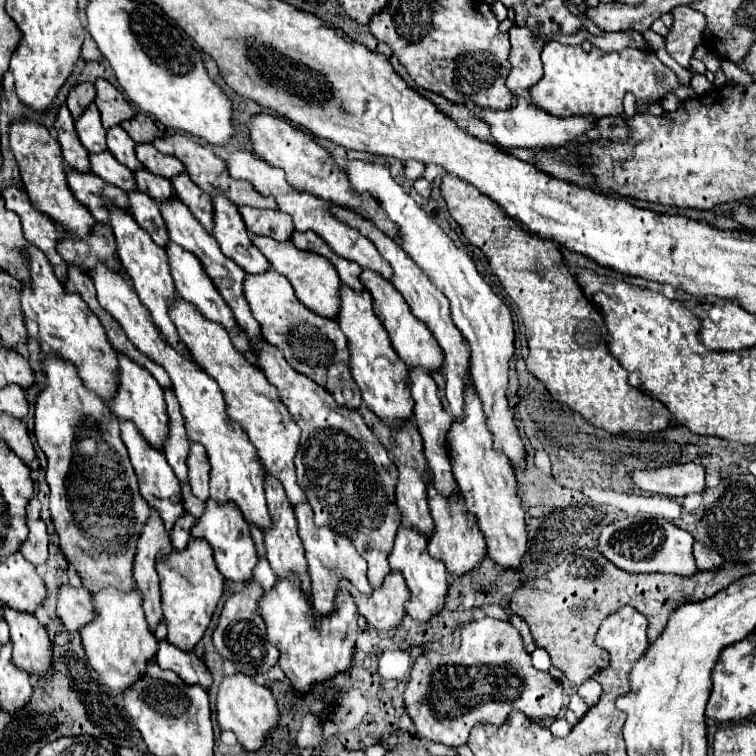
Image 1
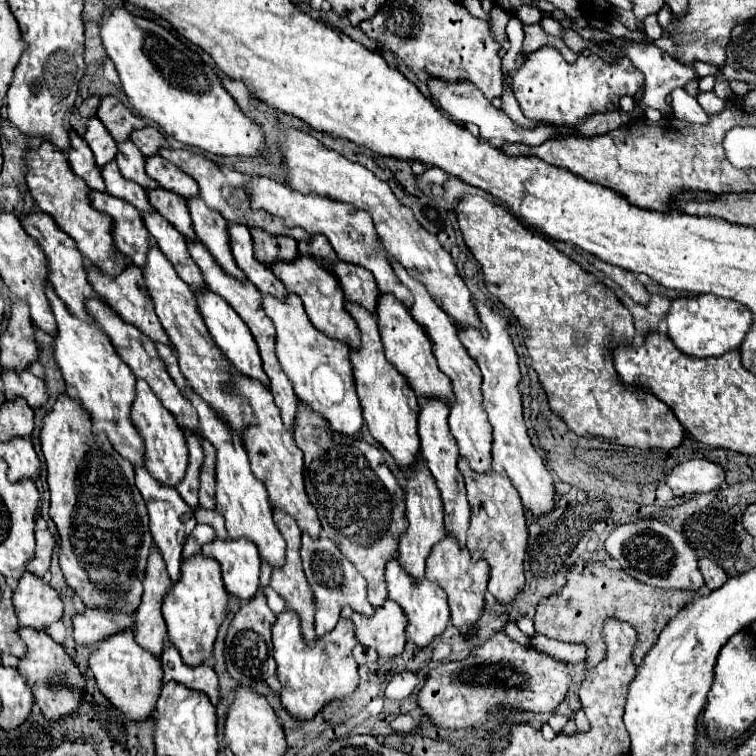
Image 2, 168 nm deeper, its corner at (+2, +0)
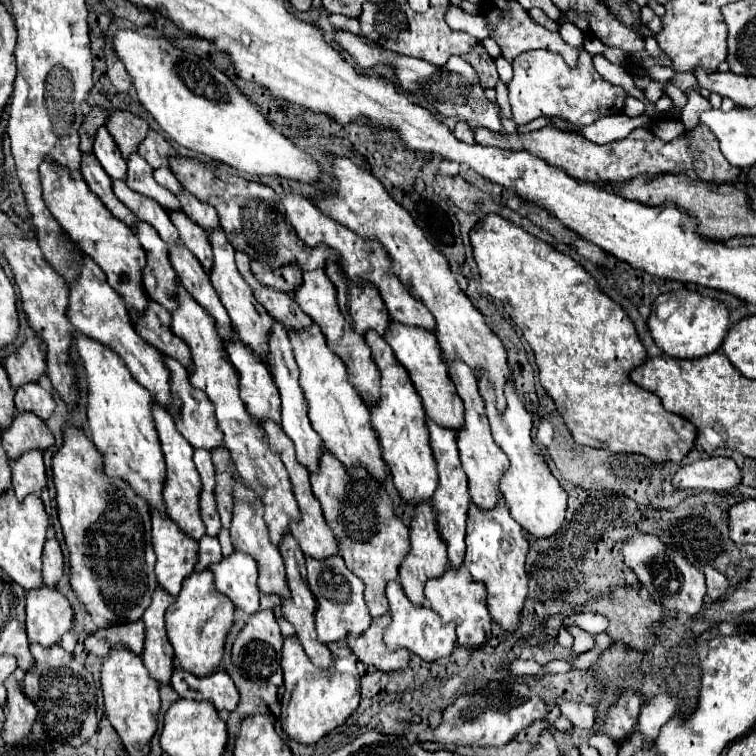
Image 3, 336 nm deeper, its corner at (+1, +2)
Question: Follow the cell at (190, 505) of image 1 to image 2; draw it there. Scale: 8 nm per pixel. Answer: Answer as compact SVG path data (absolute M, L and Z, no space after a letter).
M197 507L193 513L195 513L197 523L207 523L207 525L211 525L219 535L227 537L227 531L225 531L225 525L223 525L223 517L221 517L215 509L203 509L203 507Z

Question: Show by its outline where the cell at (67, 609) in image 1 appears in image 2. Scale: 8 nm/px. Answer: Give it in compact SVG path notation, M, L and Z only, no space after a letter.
M85 607L81 613L75 613L71 621L75 641L83 645L95 645L111 633L133 627L133 619L129 615L111 613L101 607Z

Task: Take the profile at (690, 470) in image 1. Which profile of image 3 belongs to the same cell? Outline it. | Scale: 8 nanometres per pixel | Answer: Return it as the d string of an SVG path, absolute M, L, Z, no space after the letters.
M708 457L692 465L680 467L672 479L678 489L702 489L702 491L728 491L740 485L742 475L738 465L730 457Z

